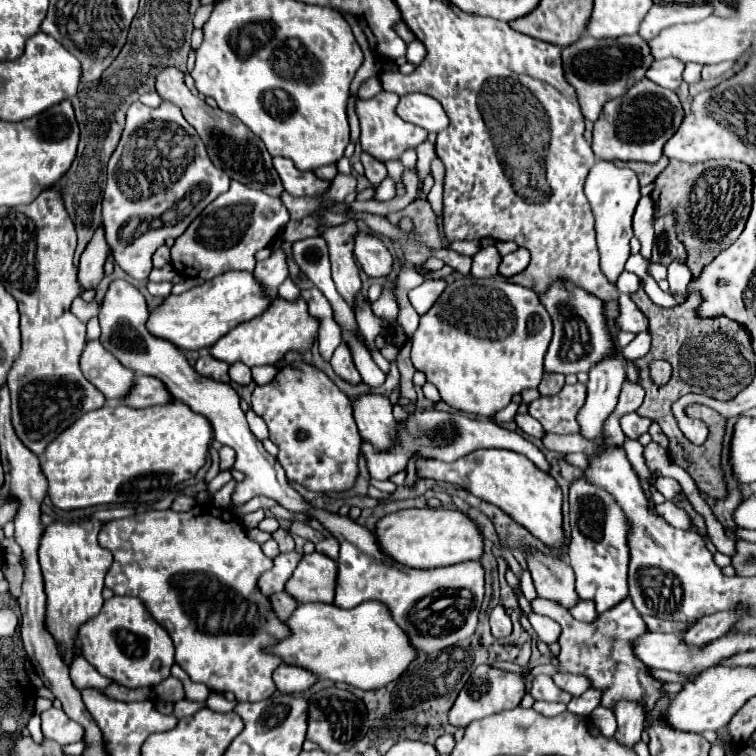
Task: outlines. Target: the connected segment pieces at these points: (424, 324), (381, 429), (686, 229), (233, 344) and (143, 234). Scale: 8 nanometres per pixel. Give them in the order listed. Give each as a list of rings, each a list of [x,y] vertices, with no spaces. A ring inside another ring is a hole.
[[[460,276],[420,318],[412,340],[414,368],[428,376],[446,404],[460,412],[494,416],[514,394],[540,384],[552,320],[530,288],[500,276],[482,278],[478,286],[478,278]]]
[[[360,394],[352,400],[352,408],[360,436],[370,440],[376,448],[388,448],[392,444],[392,430],[396,426],[388,396]]]
[[[664,156],[654,164],[626,162],[626,166],[636,172],[640,186],[654,182],[654,190],[650,196],[654,202],[654,218],[658,220],[654,224],[656,234],[654,234],[652,262],[664,264],[664,266],[672,264],[674,260],[684,262],[688,252],[688,268],[694,274],[694,278],[698,278],[704,266],[712,262],[730,244],[734,244],[734,240],[744,230],[750,206],[752,206],[752,174],[748,166],[734,160],[710,160],[710,162],[692,164],[692,166],[670,160],[668,164]],[[674,220],[676,220],[676,228],[674,228]],[[676,234],[680,242],[686,246],[686,250],[684,246],[680,246]]]
[[[276,298],[276,302],[264,314],[232,328],[214,346],[210,346],[208,352],[210,352],[210,356],[214,356],[216,360],[222,360],[226,364],[244,362],[250,368],[264,366],[264,364],[274,364],[274,362],[282,360],[288,350],[296,350],[296,352],[310,350],[316,332],[318,332],[318,322],[316,322],[316,318],[312,318],[308,314],[308,306],[302,298],[298,298],[296,302]]]
[[[134,102],[128,108],[126,128],[112,158],[108,160],[106,170],[108,182],[102,202],[102,224],[106,240],[112,246],[112,256],[118,266],[136,280],[148,278],[152,270],[152,254],[156,248],[160,248],[168,238],[176,238],[178,232],[184,232],[190,222],[230,186],[228,174],[210,162],[200,136],[184,120],[182,112],[170,102],[162,102],[158,108],[148,108],[142,102]]]

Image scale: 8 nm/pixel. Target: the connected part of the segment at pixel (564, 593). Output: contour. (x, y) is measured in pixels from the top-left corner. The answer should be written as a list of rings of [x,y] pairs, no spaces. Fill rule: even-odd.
[[[530,552],[528,570],[540,598],[556,602],[566,610],[578,602],[578,594],[574,590],[574,572],[566,562],[550,558],[542,552]]]

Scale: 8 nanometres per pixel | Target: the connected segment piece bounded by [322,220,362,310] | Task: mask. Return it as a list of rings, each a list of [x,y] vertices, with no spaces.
[[[346,222],[342,226],[324,228],[322,236],[330,248],[330,262],[332,262],[332,278],[340,296],[356,308],[356,294],[362,288],[362,280],[358,274],[358,266],[354,260],[354,240],[356,240],[356,222]]]

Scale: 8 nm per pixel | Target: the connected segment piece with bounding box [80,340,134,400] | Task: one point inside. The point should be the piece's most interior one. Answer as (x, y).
(110, 377)

